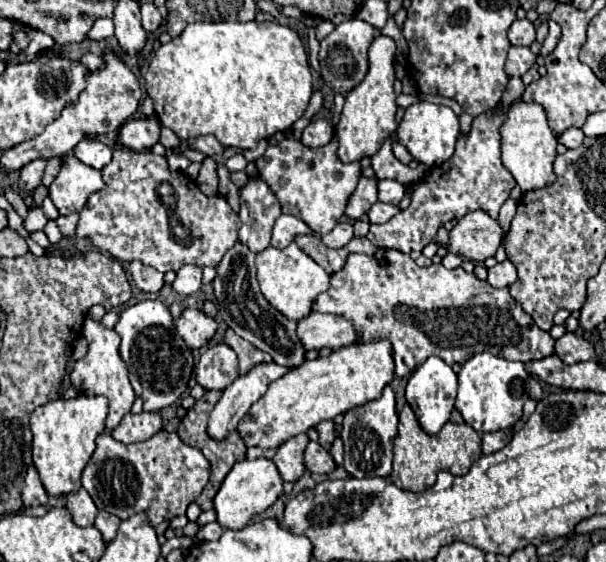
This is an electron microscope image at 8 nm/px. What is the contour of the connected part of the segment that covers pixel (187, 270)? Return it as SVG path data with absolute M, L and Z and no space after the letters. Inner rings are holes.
M186 264L176 272L176 280L172 282L172 288L180 296L190 296L202 288L202 268L196 264Z

